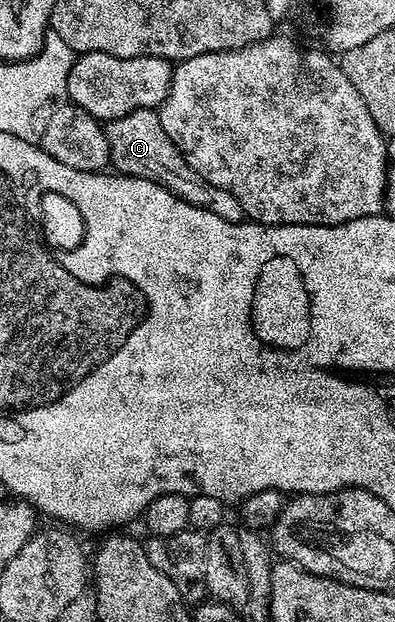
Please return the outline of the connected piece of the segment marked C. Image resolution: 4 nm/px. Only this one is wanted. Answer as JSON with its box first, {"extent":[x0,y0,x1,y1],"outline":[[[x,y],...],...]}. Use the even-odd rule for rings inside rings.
{"extent":[107,108,245,223],"outline":[[[153,108],[138,109],[126,113],[126,117],[111,120],[107,124],[108,144],[112,154],[111,166],[121,175],[133,175],[135,179],[153,179],[167,191],[172,191],[195,207],[206,209],[222,221],[239,223],[245,218],[242,205],[234,193],[221,187],[210,185],[193,167],[184,160],[184,154],[170,141],[170,137],[160,128],[159,114]]]}

